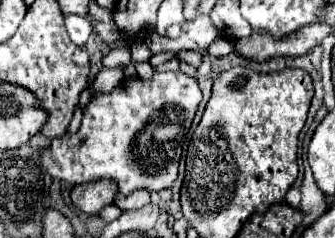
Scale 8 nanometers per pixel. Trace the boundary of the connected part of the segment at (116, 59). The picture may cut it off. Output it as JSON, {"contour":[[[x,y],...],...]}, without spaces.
{"contour":[[[120,49],[120,51],[110,51],[104,59],[102,59],[102,65],[106,69],[124,69],[126,65],[132,63],[132,57],[130,57],[130,49]]]}

